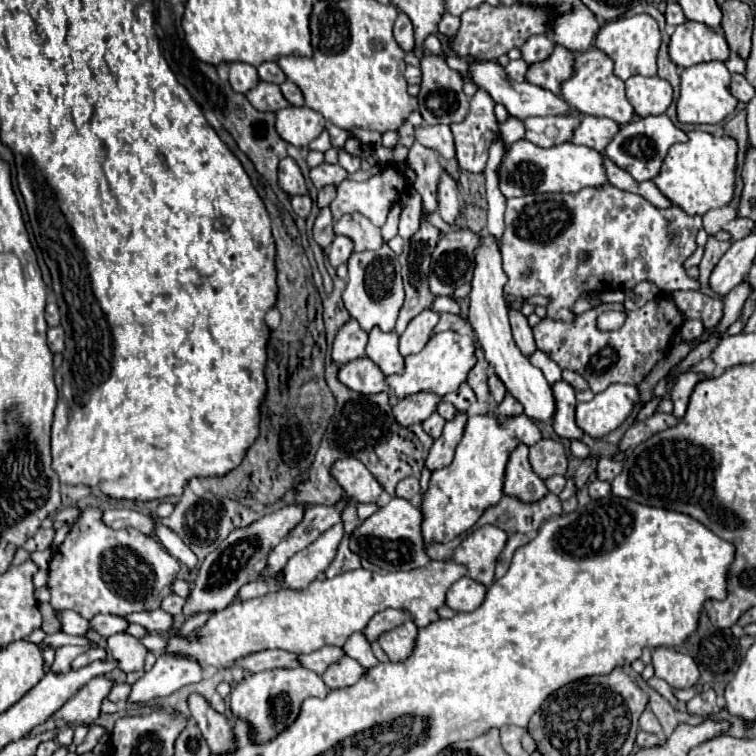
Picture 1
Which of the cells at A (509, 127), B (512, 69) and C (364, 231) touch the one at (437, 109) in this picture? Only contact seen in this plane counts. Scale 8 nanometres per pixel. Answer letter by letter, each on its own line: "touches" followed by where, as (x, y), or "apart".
A: apart
B: apart
C: apart

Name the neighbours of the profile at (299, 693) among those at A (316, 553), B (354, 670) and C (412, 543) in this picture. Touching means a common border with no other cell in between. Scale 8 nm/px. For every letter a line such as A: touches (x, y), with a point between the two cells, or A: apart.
A: apart
B: touches (324, 683)
C: apart

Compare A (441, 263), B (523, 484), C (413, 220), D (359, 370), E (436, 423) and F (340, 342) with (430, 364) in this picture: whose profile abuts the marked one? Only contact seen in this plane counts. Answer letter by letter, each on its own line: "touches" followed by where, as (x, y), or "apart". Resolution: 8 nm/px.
A: apart
B: apart
C: apart
D: touches (386, 384)
E: apart
F: apart

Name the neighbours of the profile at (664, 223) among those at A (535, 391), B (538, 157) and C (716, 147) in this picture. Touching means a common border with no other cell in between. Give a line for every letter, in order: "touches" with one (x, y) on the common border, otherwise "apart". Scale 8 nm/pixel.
A: touches (503, 268)
B: touches (558, 192)
C: touches (684, 211)

